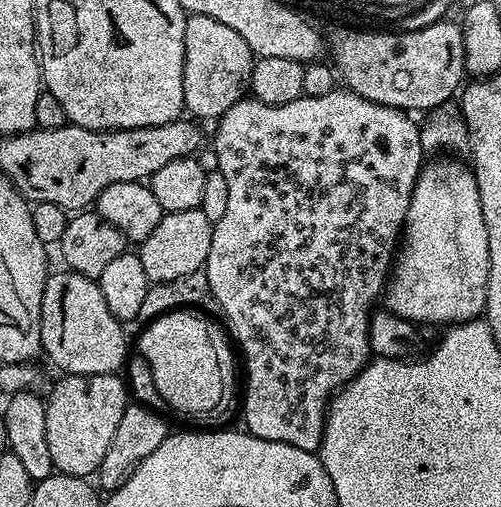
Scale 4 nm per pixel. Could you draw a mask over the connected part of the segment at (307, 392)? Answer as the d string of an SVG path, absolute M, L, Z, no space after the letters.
M337 87L333 91L329 91L325 95L313 95L312 97L298 97L293 99L293 103L281 103L280 105L270 105L269 103L261 103L254 99L244 99L233 103L233 107L229 107L229 111L225 111L223 116L218 118L215 129L215 161L217 164L217 171L221 175L225 175L225 183L229 187L229 200L225 215L221 215L219 221L214 222L213 225L213 239L209 243L209 255L207 256L207 263L205 272L209 279L209 287L213 287L213 295L217 299L217 303L221 303L223 308L223 317L225 321L231 324L229 333L232 338L243 348L243 353L247 356L247 398L243 401L243 417L247 420L245 425L246 432L252 433L254 437L261 439L269 439L277 443L289 443L289 447L301 447L301 451L309 451L315 453L318 450L319 444L323 441L323 428L327 422L327 406L331 403L331 398L355 378L360 371L367 366L369 358L372 356L371 344L369 343L369 327L371 326L371 315L375 300L380 300L381 294L384 292L385 286L389 280L389 270L393 264L393 258L397 252L397 246L401 241L401 234L403 232L403 220L409 211L409 203L411 202L411 192L417 179L419 178L419 170L425 164L425 150L423 147L423 134L420 126L414 125L410 121L408 114L401 109L394 109L388 105L375 103L364 97L359 97L357 94L348 91L346 88Z

